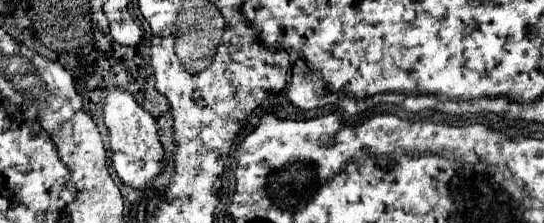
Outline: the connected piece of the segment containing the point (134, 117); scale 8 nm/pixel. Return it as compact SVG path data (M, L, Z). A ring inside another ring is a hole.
M113 87L113 89L107 89L107 95L105 95L103 123L109 129L109 145L113 151L111 163L115 173L127 187L135 187L143 191L153 181L153 177L157 177L163 169L161 165L163 147L157 137L157 123L153 115L141 109L129 91Z

